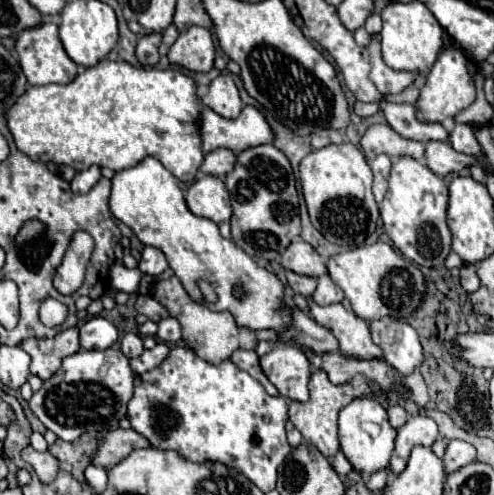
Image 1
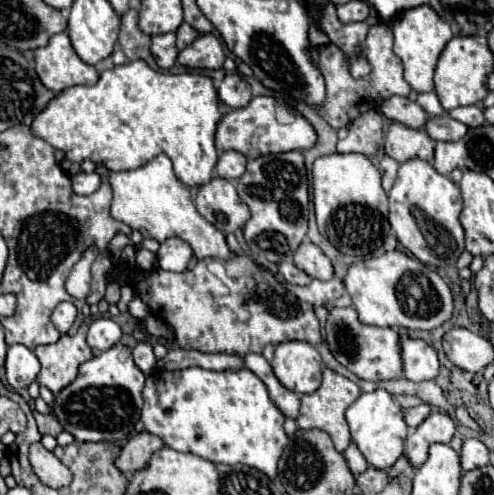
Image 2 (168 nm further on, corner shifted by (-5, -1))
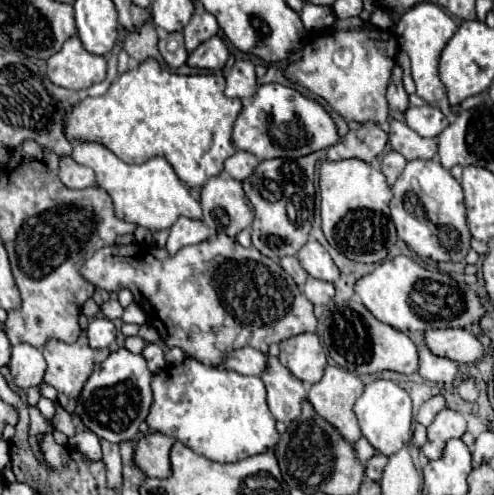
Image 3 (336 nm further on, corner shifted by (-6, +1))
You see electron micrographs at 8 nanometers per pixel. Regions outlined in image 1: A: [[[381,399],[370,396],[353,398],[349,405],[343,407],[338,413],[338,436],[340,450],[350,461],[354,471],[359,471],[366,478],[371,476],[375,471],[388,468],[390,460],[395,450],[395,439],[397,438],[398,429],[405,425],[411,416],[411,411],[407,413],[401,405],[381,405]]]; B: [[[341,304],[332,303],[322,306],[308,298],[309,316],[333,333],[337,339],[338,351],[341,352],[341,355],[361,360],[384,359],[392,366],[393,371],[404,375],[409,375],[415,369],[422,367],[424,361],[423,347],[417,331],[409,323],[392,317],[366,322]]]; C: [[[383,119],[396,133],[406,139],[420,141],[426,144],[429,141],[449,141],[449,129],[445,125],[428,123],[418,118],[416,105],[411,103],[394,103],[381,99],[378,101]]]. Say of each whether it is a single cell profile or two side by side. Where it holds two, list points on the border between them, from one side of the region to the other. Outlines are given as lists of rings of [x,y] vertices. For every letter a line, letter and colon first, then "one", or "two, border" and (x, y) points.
A: two, border (387, 405), (385, 409), (388, 421), (397, 430)
B: two, border (368, 322), (371, 339), (382, 351), (384, 358)
C: one

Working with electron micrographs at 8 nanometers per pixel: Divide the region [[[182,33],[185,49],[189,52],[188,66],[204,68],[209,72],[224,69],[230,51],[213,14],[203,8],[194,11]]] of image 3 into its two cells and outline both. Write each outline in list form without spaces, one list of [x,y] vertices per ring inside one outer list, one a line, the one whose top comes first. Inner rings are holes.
[[[201,8],[194,11],[193,17],[184,27],[182,33],[185,49],[190,53],[212,36],[221,34],[221,31],[215,16]]]
[[[218,34],[201,43],[197,49],[189,53],[188,66],[204,68],[209,72],[223,70],[230,57],[225,41],[225,38]]]

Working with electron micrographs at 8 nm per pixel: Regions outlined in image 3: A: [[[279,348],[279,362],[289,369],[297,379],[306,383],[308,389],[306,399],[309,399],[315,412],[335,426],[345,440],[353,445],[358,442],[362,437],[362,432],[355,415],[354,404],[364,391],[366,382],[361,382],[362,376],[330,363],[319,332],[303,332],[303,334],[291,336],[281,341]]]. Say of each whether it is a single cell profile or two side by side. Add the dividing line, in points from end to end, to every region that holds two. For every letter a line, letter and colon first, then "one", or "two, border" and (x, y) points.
A: two, border (330, 363), (324, 368), (322, 376), (307, 386)

